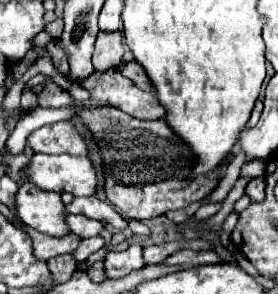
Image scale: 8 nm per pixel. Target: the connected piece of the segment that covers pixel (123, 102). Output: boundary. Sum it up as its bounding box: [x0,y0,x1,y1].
[81,69,164,119]

